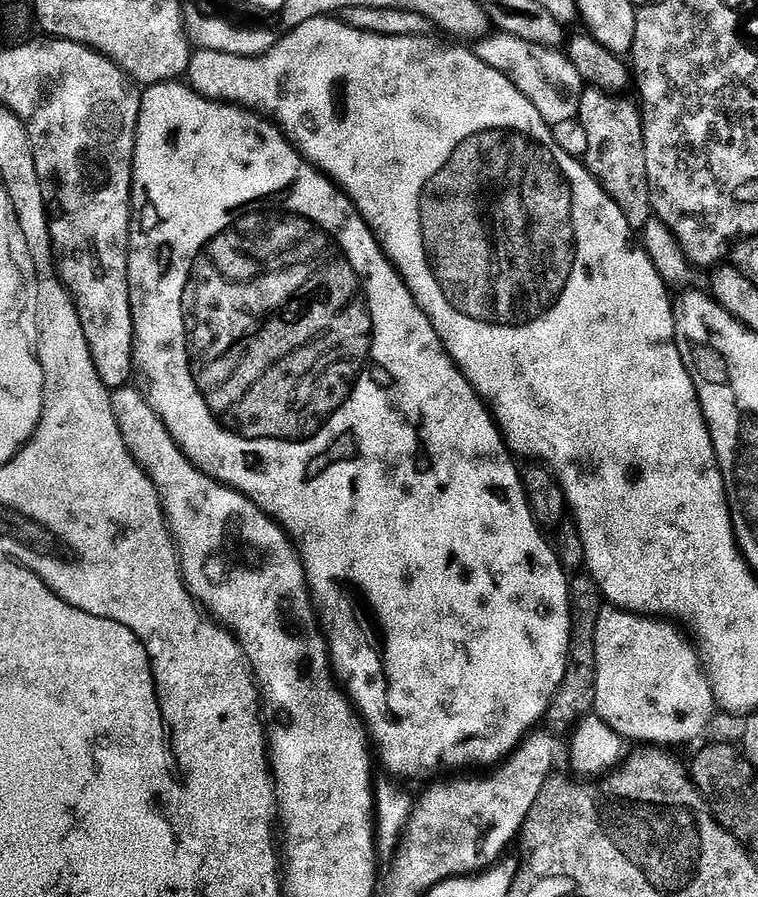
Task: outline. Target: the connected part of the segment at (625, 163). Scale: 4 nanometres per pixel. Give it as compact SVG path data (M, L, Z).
M599 86L585 87L580 95L579 123L584 123L588 131L588 153L582 156L583 163L589 172L599 180L608 195L616 200L626 214L633 230L643 230L649 220L653 219L652 187L648 181L646 170L646 138L644 137L644 113L641 105L635 99L623 100L623 95L613 94Z

